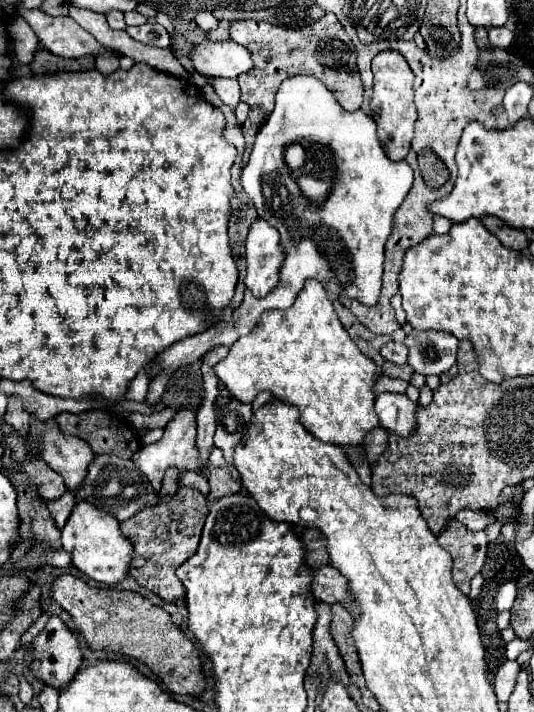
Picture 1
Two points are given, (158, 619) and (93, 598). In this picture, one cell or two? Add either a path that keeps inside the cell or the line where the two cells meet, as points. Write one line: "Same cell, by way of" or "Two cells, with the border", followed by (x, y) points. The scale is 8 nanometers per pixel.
Same cell, by way of (126, 614)

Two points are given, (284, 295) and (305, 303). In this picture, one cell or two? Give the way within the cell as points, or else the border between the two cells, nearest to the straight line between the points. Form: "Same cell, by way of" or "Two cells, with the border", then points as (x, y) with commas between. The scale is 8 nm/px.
Two cells, with the border (247, 335), (259, 323), (265, 311), (283, 310), (291, 307), (299, 293), (303, 290), (304, 284), (309, 279), (319, 281), (331, 296)

